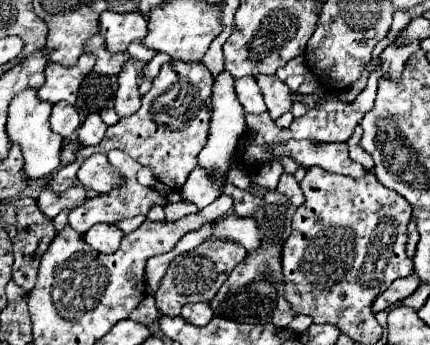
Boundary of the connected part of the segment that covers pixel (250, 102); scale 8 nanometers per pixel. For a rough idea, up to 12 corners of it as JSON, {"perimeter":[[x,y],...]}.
{"perimeter":[[253,77],[235,79],[235,93],[247,113],[265,111]]}

